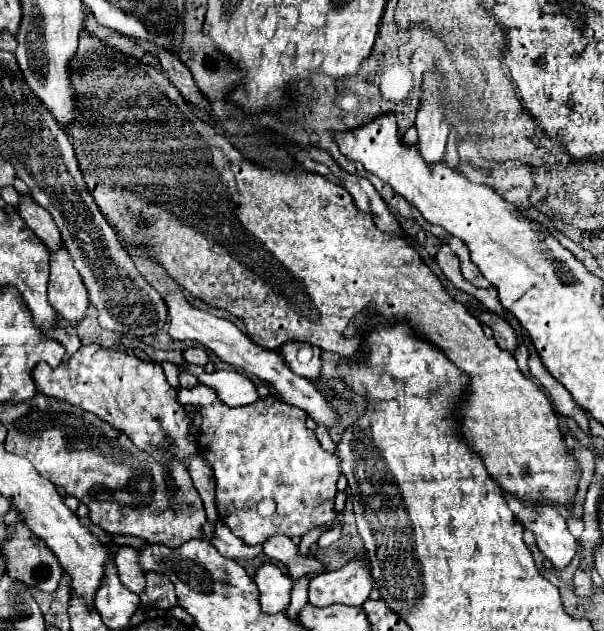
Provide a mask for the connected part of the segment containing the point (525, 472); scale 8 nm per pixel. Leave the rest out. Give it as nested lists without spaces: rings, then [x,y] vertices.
[[[86,28],[80,30],[80,44],[78,44],[78,52],[76,52],[76,58],[72,58],[70,62],[70,68],[72,72],[80,70],[80,68],[90,68],[92,74],[98,72],[102,78],[100,78],[100,96],[94,94],[94,100],[98,100],[98,106],[104,106],[104,110],[112,110],[112,122],[108,122],[104,118],[104,122],[88,122],[88,120],[74,120],[68,124],[66,132],[70,136],[70,142],[76,150],[76,160],[80,164],[80,172],[84,176],[84,182],[88,186],[88,192],[92,194],[98,210],[104,214],[104,218],[108,218],[108,224],[112,228],[118,230],[118,234],[132,246],[144,250],[156,264],[160,264],[168,276],[172,280],[176,280],[184,290],[188,290],[194,298],[202,300],[204,304],[208,306],[214,306],[214,308],[220,308],[220,310],[226,310],[238,318],[242,318],[244,326],[246,326],[246,332],[250,336],[250,340],[258,346],[266,346],[268,350],[276,350],[280,348],[286,340],[292,340],[292,342],[308,342],[308,344],[314,344],[322,350],[328,350],[328,352],[336,352],[344,358],[350,358],[352,354],[358,352],[360,348],[360,338],[352,338],[352,340],[346,340],[342,338],[342,332],[344,328],[348,326],[350,318],[360,312],[364,306],[370,306],[370,310],[374,314],[378,314],[378,322],[380,324],[388,324],[388,322],[408,322],[416,334],[432,344],[436,344],[438,348],[444,350],[444,354],[464,372],[468,372],[470,376],[470,392],[468,392],[468,398],[460,410],[460,418],[464,418],[462,426],[464,426],[464,436],[468,438],[468,442],[472,444],[472,448],[476,452],[480,452],[480,456],[484,458],[484,464],[488,468],[488,474],[500,484],[500,488],[508,494],[512,494],[514,498],[518,498],[524,506],[542,506],[542,504],[552,504],[552,506],[562,506],[566,510],[572,510],[574,506],[574,498],[576,498],[576,492],[578,492],[578,482],[580,482],[580,470],[578,470],[578,462],[576,458],[570,454],[568,446],[566,446],[566,440],[564,440],[564,434],[560,432],[560,426],[558,426],[558,418],[556,418],[556,412],[548,400],[548,396],[528,378],[522,376],[522,372],[518,370],[516,366],[516,360],[510,352],[506,350],[500,350],[494,342],[494,338],[486,338],[484,332],[482,332],[482,326],[480,322],[468,314],[468,310],[464,308],[464,304],[456,302],[442,286],[440,278],[436,274],[432,274],[432,270],[422,262],[420,254],[402,238],[398,236],[392,236],[392,234],[386,234],[386,232],[380,232],[374,222],[372,222],[372,216],[362,212],[354,202],[352,202],[352,196],[348,194],[348,190],[344,190],[342,186],[336,186],[334,182],[328,182],[326,178],[320,178],[318,174],[312,174],[310,170],[274,170],[274,168],[266,168],[266,166],[258,166],[250,160],[242,160],[240,162],[240,152],[228,142],[228,138],[224,134],[220,134],[212,124],[192,116],[192,108],[190,104],[182,98],[182,94],[176,90],[176,86],[172,86],[172,82],[164,76],[162,70],[156,70],[140,60],[136,60],[134,56],[126,56],[122,54],[120,50],[116,48],[110,48],[106,46],[106,42],[102,42],[100,38],[96,38],[94,34],[90,34]]]

